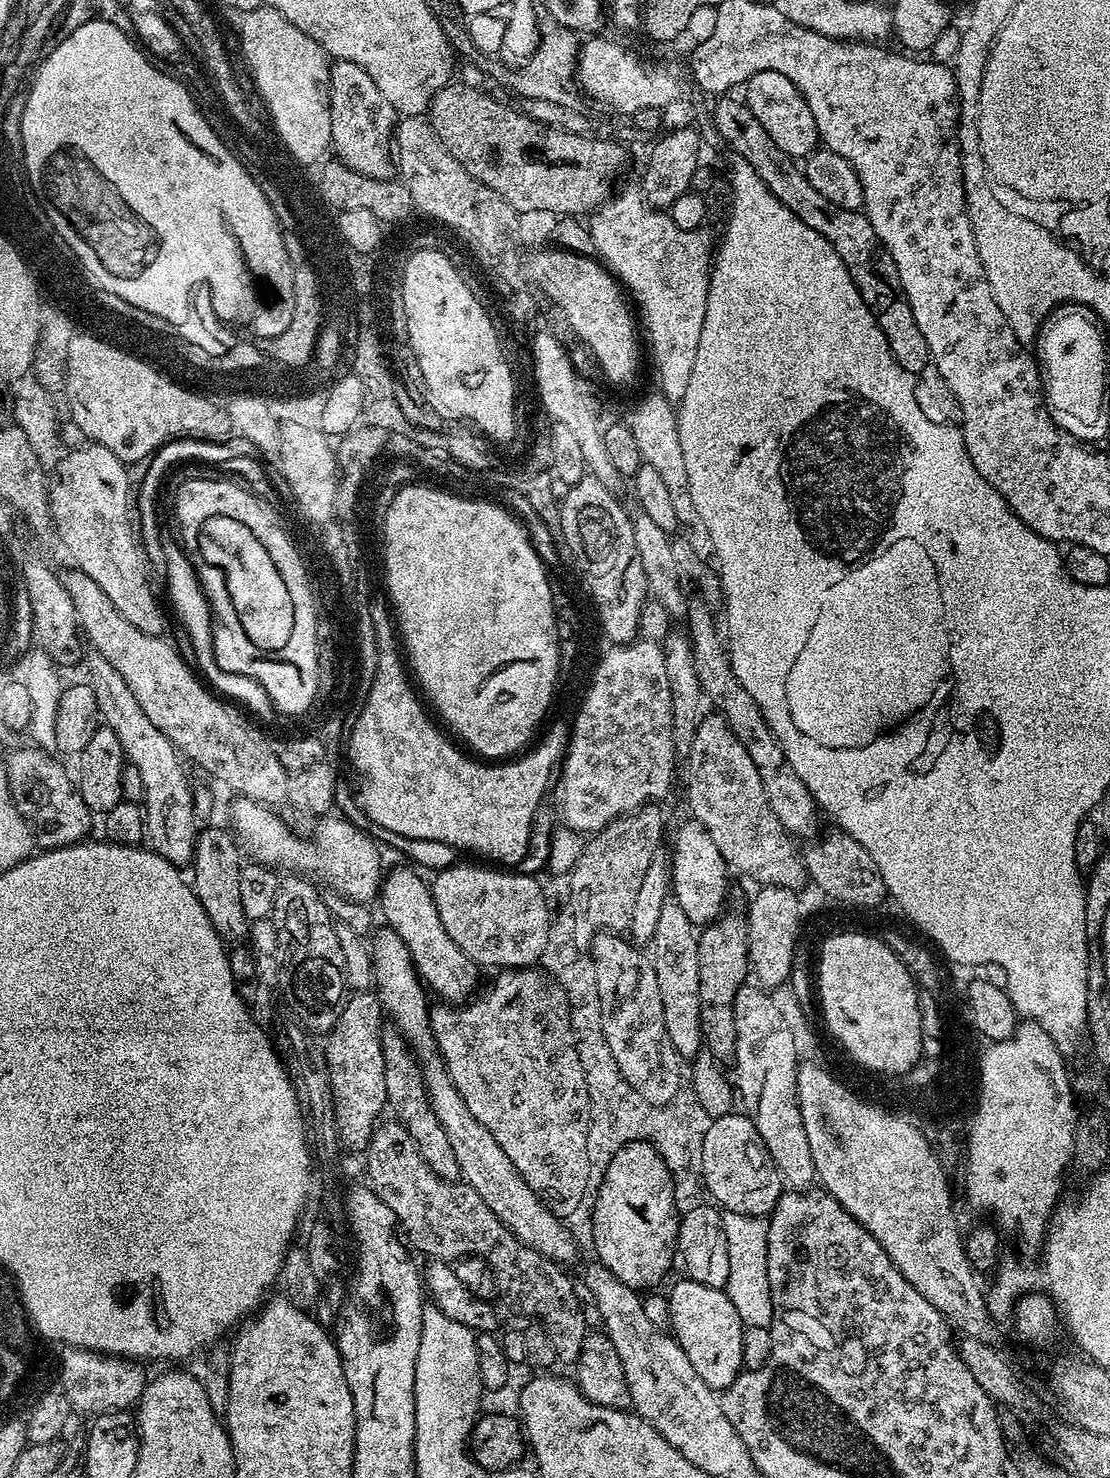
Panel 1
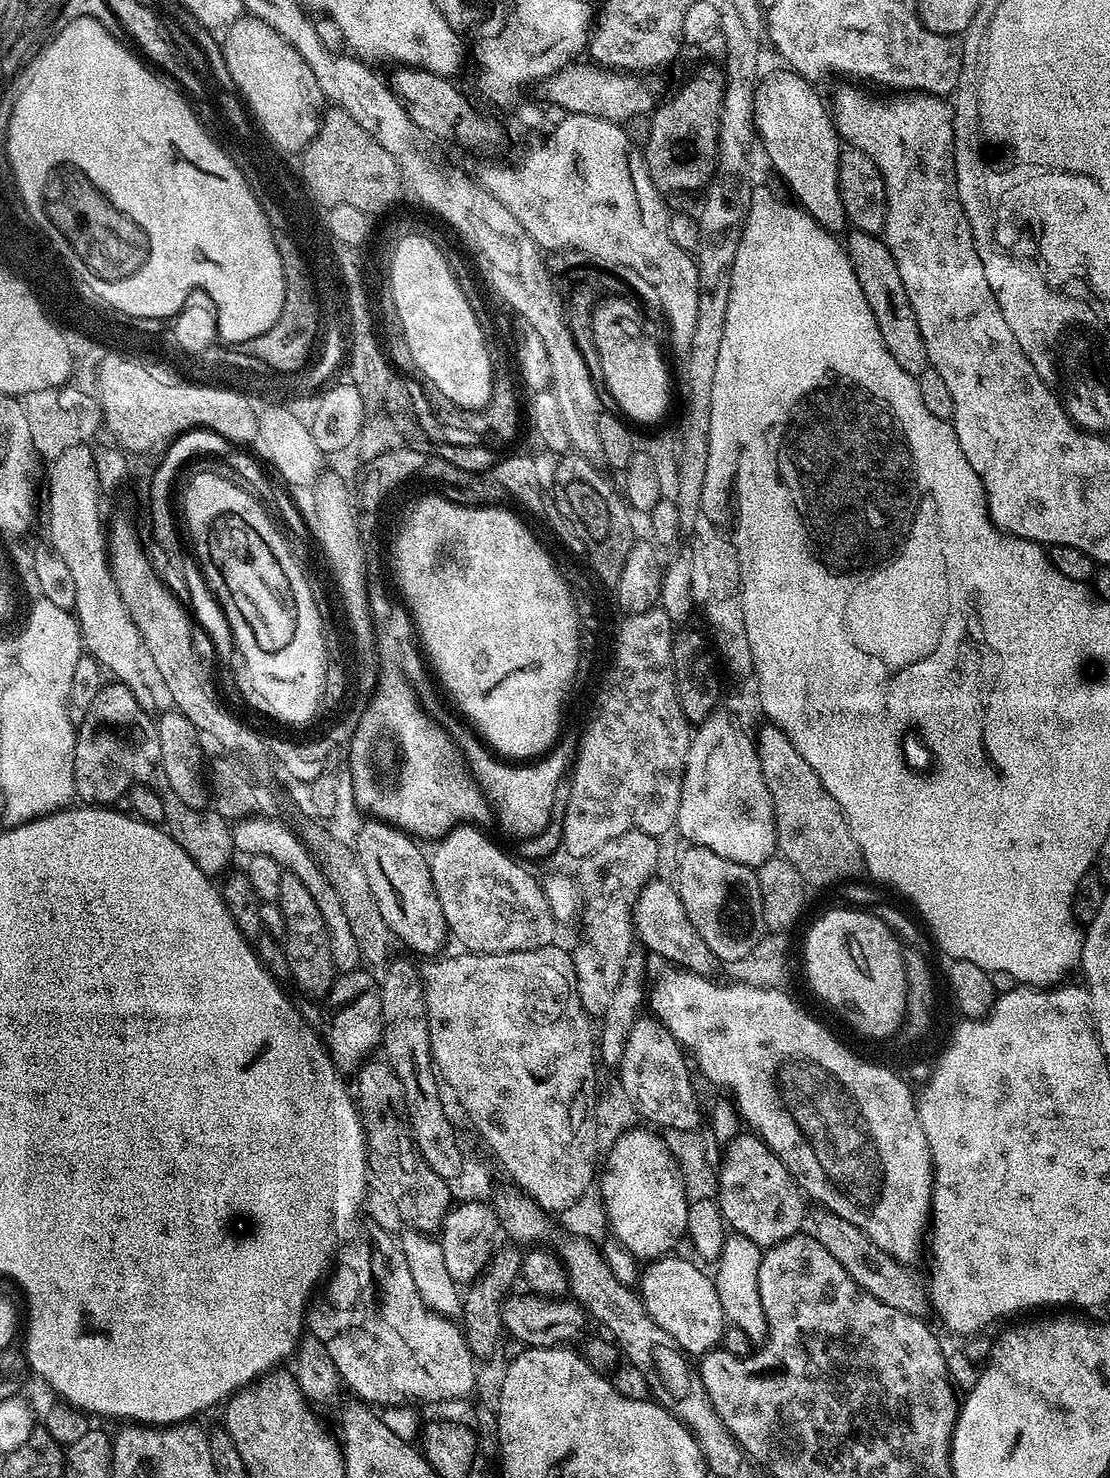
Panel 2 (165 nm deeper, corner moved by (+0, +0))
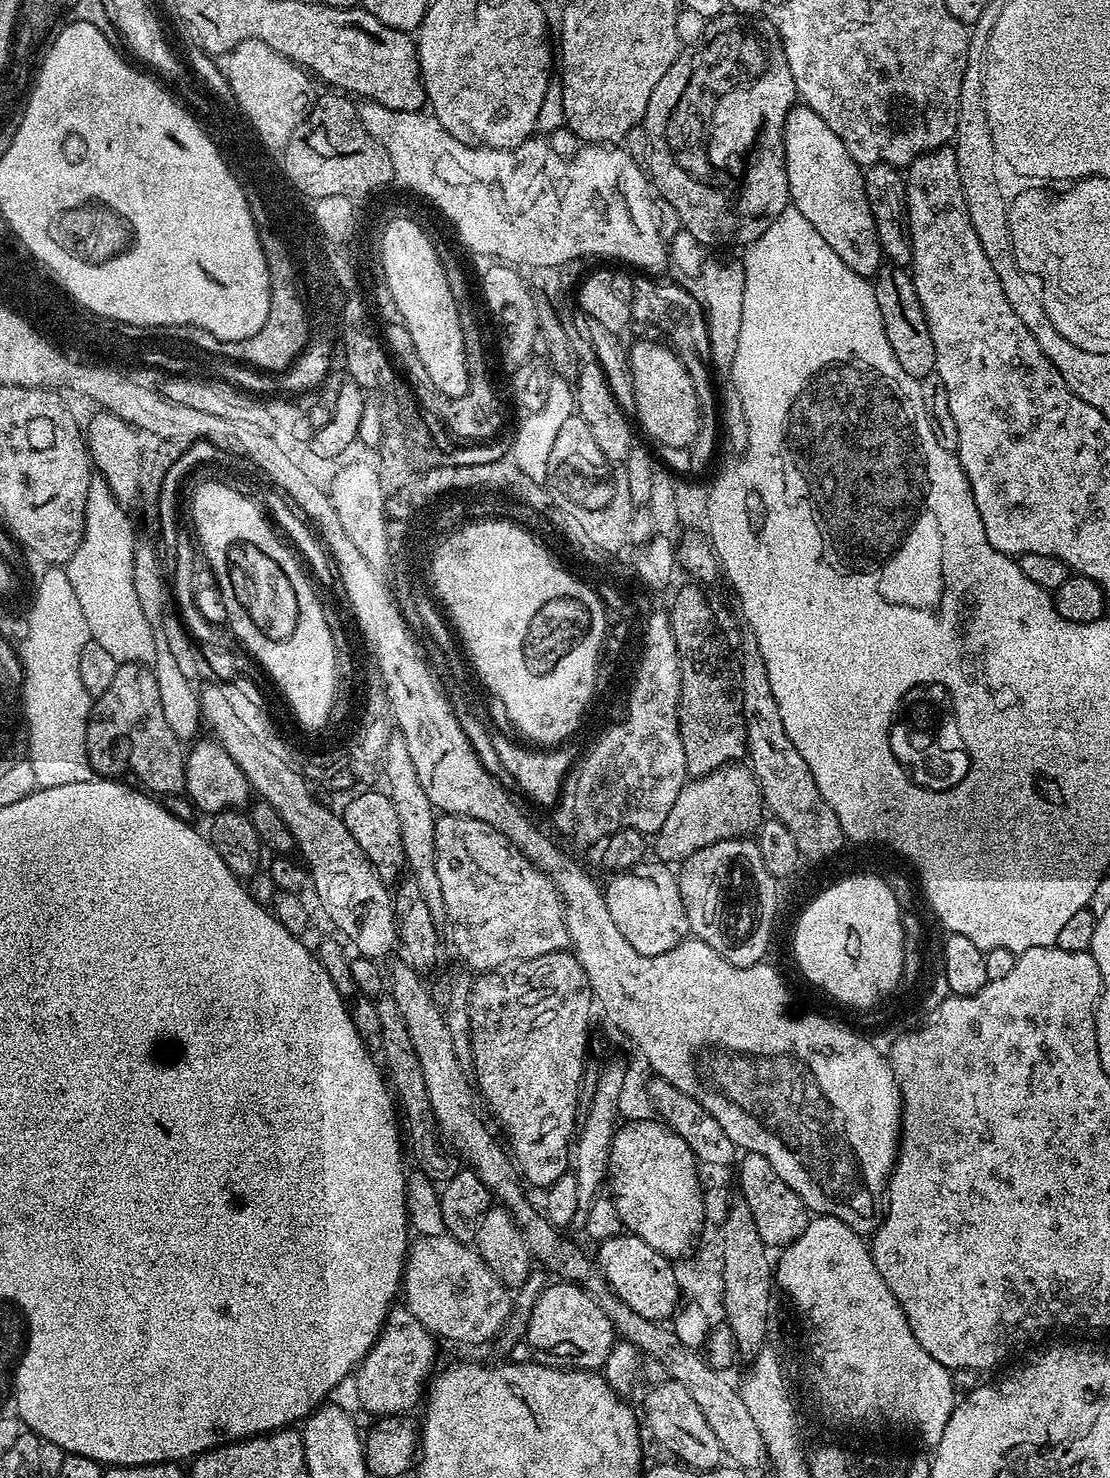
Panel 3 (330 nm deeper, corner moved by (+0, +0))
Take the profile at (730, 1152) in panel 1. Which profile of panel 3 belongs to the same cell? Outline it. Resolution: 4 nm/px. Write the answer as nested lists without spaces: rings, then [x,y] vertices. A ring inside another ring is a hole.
[[[744,1152],[739,1157],[738,1169],[740,1168],[740,1190],[739,1195],[744,1198],[746,1205],[750,1206],[750,1211],[754,1216],[754,1223],[758,1226],[759,1237],[769,1249],[783,1250],[797,1240],[806,1230],[810,1213],[805,1208],[802,1198],[778,1178],[778,1170],[762,1158],[762,1154]]]

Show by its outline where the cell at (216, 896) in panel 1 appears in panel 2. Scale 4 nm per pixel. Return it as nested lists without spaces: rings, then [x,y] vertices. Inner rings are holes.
[[[105,683],[84,711],[84,719],[76,729],[74,782],[77,797],[88,806],[112,806],[133,784],[150,786],[150,790],[162,798],[162,806],[166,806],[167,832],[190,858],[194,858],[194,866],[213,878],[229,871],[228,863],[236,852],[232,841],[233,825],[213,810],[186,806],[182,798],[174,794],[166,779],[166,770],[162,770],[162,746],[158,742],[156,720],[142,710],[126,685]]]

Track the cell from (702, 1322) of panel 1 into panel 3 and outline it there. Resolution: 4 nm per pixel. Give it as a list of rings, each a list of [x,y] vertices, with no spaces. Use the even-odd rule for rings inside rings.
[[[631,1234],[610,1237],[599,1248],[598,1267],[604,1274],[604,1280],[612,1287],[614,1295],[630,1306],[630,1310],[642,1314],[642,1318],[657,1322],[667,1321],[676,1315],[682,1293],[675,1277],[673,1261],[658,1254],[654,1246],[646,1246],[642,1238]]]

